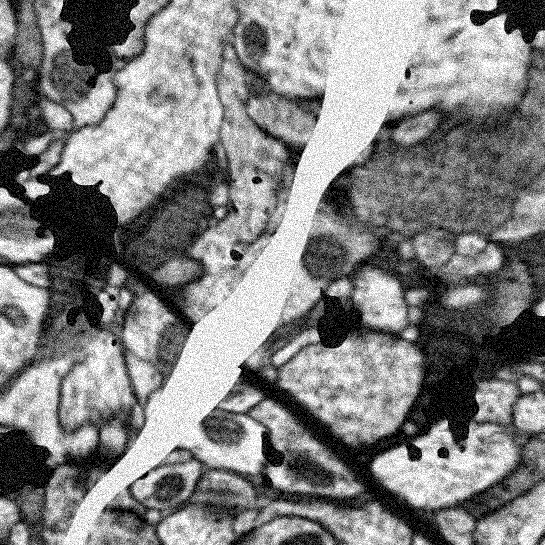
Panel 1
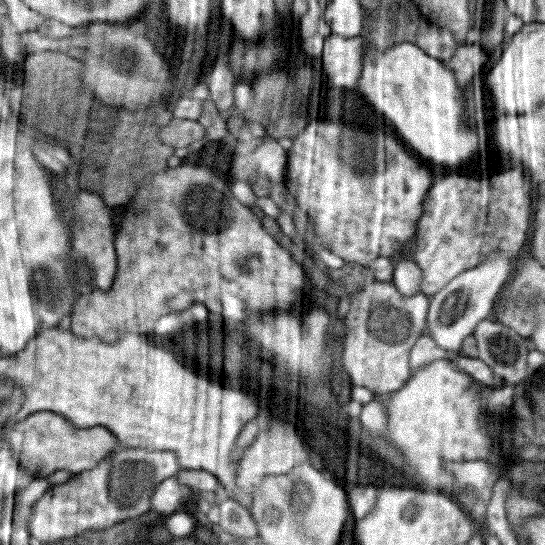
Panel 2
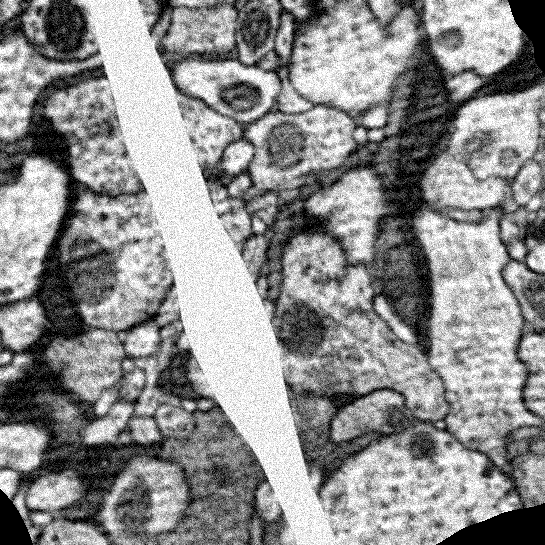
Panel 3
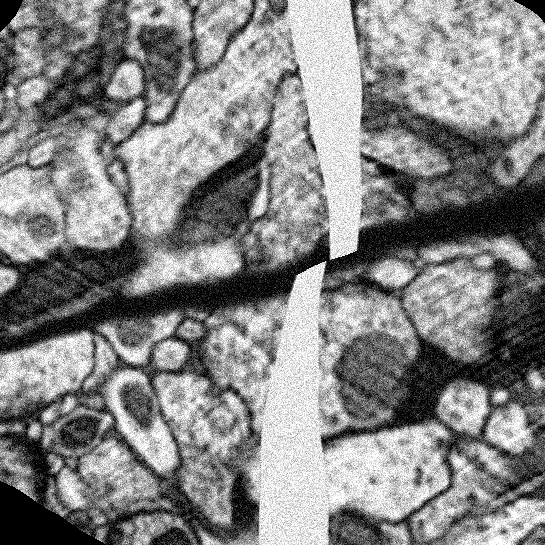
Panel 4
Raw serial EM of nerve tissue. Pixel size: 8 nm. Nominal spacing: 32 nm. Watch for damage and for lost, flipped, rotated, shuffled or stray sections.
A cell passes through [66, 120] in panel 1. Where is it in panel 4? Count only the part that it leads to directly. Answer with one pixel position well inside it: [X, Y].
[126, 82]

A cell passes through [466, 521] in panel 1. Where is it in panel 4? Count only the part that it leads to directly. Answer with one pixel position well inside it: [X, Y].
[395, 538]

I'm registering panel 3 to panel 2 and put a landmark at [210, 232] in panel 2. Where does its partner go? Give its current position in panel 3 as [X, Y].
[317, 314]

